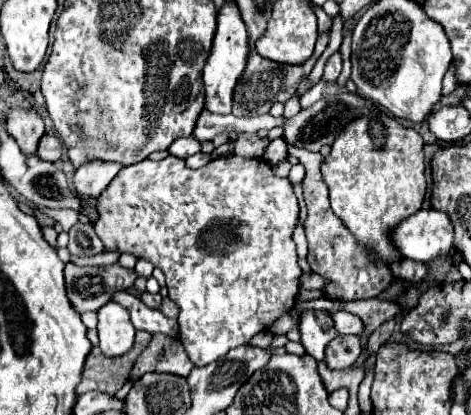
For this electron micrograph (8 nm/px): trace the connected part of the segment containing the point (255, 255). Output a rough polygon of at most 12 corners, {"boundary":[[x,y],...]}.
{"boundary":[[122,168],[98,238],[164,272],[206,366],[292,310],[288,178]]}

